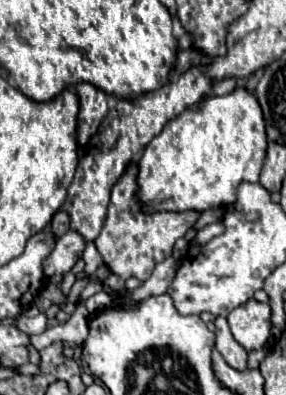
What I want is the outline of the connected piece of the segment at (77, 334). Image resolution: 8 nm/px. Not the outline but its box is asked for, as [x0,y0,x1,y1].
[30,300,88,350]

